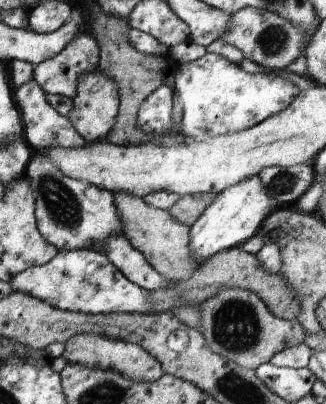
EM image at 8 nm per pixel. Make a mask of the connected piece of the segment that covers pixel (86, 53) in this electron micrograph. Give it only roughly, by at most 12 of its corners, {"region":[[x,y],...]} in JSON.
{"region":[[78,33],[62,52],[35,66],[48,95],[74,98],[77,78],[97,70],[92,33]]}

